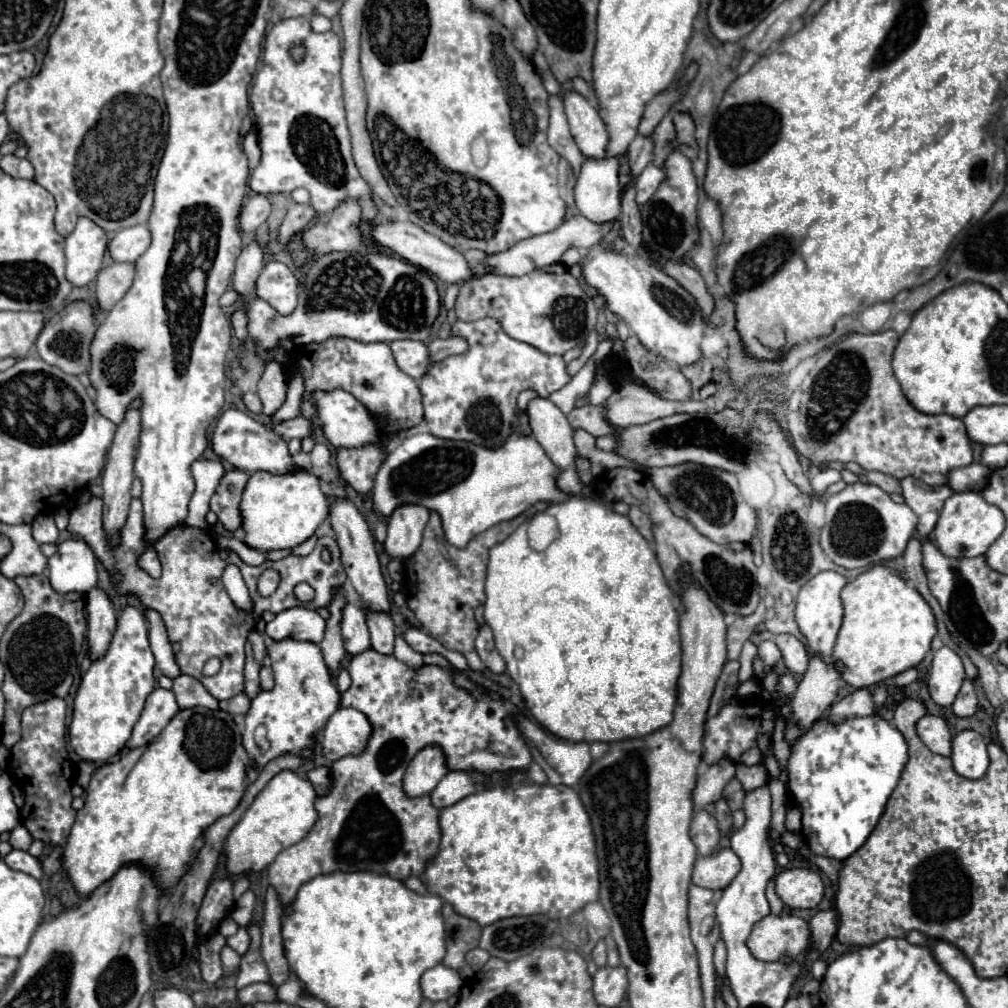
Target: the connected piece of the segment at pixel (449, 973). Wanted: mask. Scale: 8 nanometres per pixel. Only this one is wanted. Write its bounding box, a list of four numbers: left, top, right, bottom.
[421,964,463,1002]

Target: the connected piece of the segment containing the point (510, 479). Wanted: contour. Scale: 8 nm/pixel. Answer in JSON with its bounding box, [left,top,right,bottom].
[373,434,567,548]

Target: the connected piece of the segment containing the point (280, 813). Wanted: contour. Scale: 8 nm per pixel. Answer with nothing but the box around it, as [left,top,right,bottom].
[227,770,317,874]

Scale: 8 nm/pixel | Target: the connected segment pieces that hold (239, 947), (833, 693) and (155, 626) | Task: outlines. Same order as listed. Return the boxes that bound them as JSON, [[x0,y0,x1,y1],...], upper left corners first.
[[227,928,249,956],[785,654,841,746],[125,594,181,680]]

